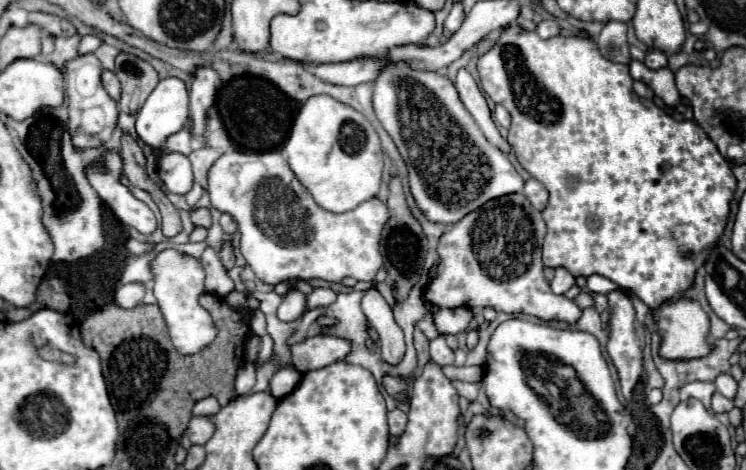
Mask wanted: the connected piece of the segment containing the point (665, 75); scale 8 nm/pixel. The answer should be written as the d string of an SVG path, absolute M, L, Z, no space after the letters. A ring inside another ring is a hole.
M632 62L630 64L630 72L638 72L638 78L634 80L642 80L646 82L656 96L660 96L668 106L676 106L680 102L680 94L678 94L678 88L676 88L676 82L674 82L674 74L668 70L668 68L660 68L660 70L650 70L650 68L644 68L642 62Z

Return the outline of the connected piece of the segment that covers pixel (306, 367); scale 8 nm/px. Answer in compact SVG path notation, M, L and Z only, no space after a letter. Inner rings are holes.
M326 334L306 338L290 346L292 368L298 370L300 374L324 368L336 360L344 360L348 352L350 352L350 344L346 340Z

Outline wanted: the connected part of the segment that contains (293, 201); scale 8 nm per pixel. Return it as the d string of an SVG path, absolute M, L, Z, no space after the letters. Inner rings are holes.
M226 152L222 154L208 172L208 194L216 210L230 214L238 222L240 232L240 252L254 274L266 284L280 284L284 280L332 280L338 282L346 276L356 280L374 280L378 268L382 266L382 256L378 250L382 228L388 220L388 208L378 198L366 200L358 208L332 214L320 208L308 190L292 176L284 156L280 152Z

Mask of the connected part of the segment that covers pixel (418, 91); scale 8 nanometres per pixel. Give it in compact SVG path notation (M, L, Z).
M404 62L386 66L374 82L374 110L408 166L412 196L428 220L454 224L492 198L522 192L524 180L486 140L444 74L412 70Z

